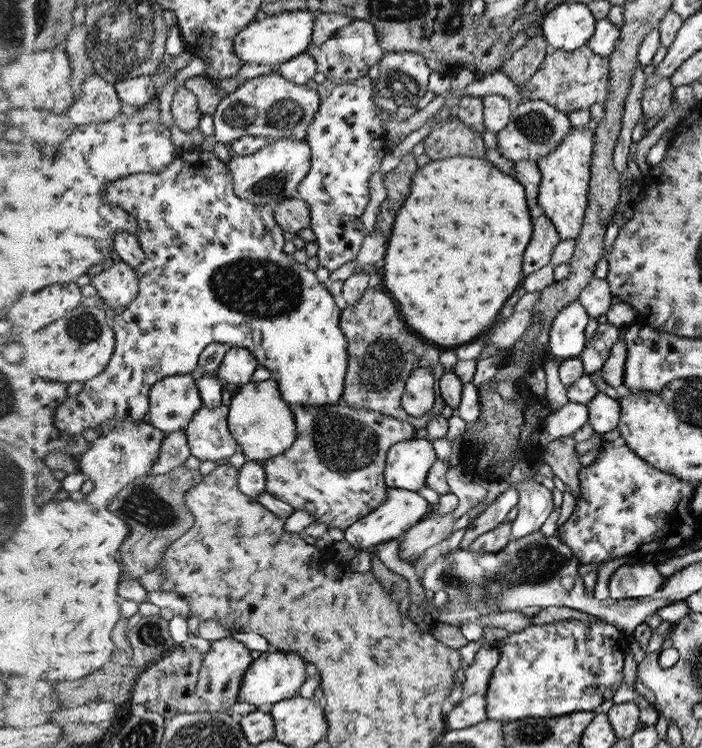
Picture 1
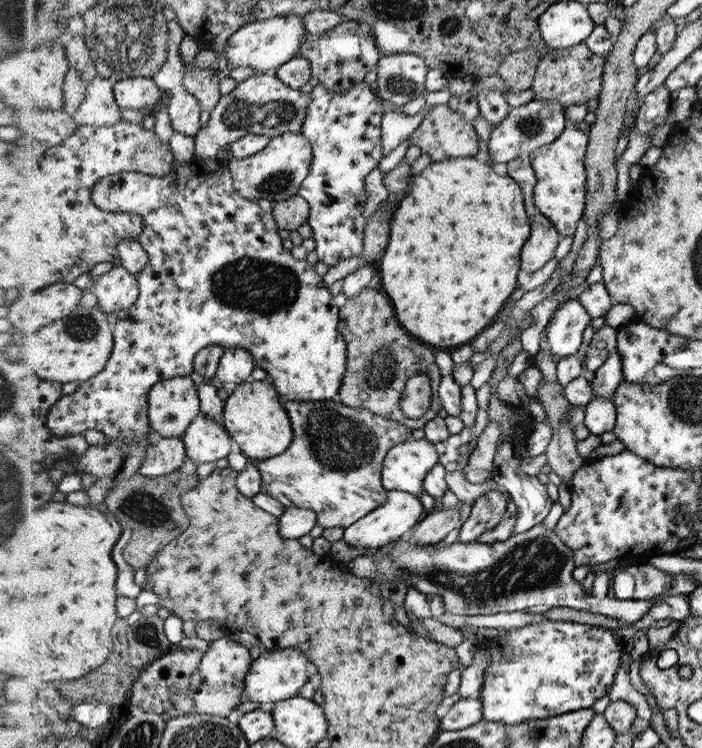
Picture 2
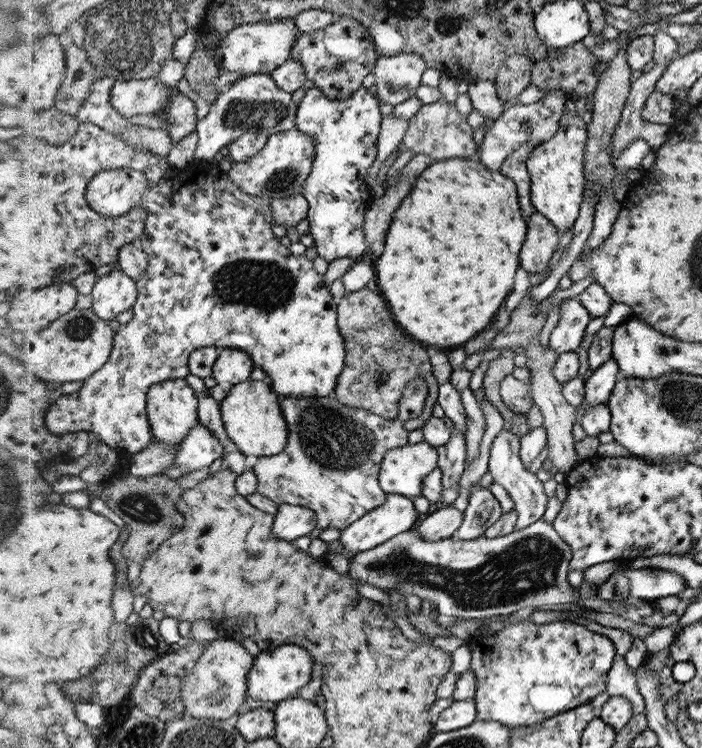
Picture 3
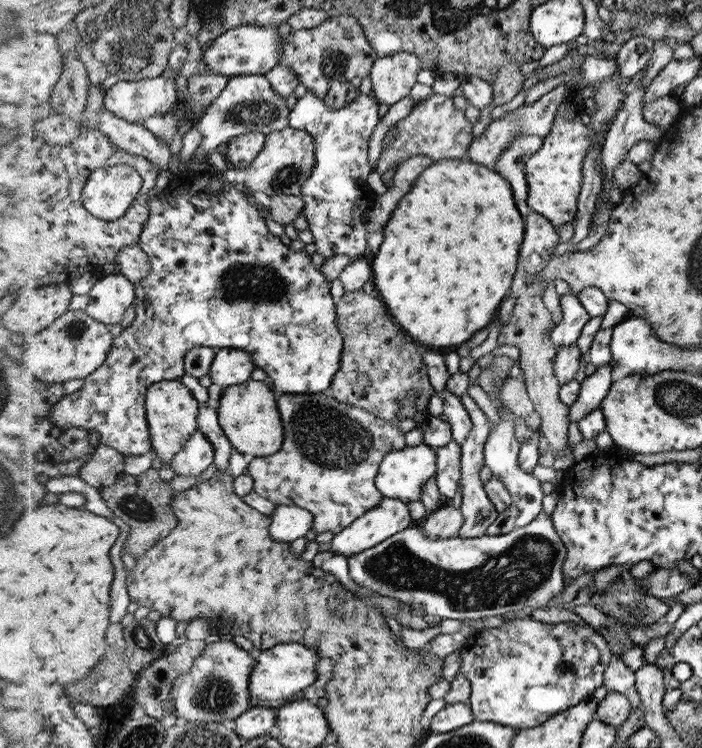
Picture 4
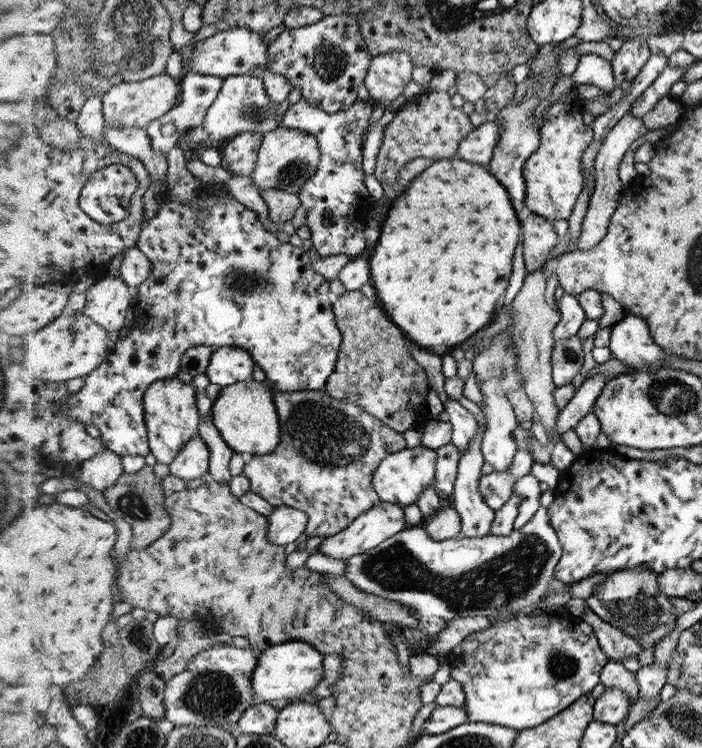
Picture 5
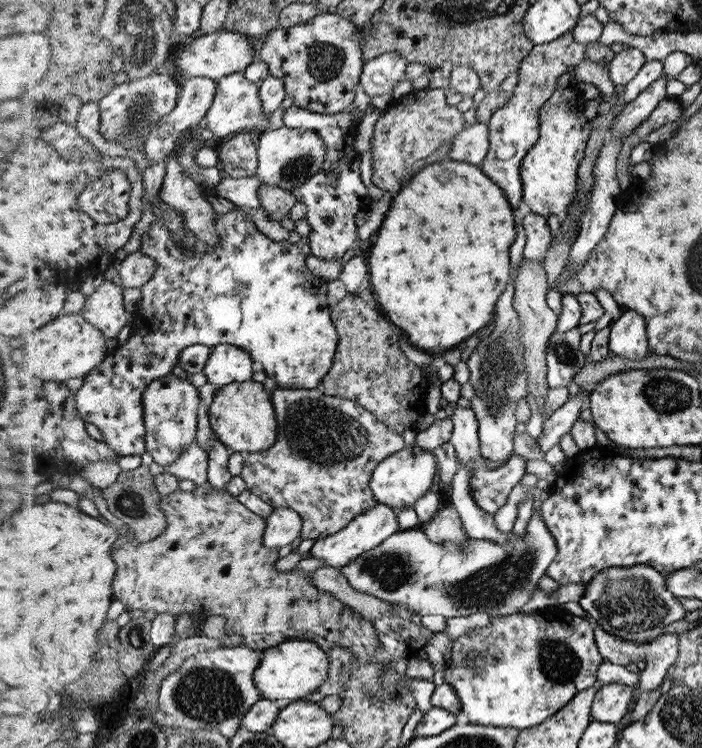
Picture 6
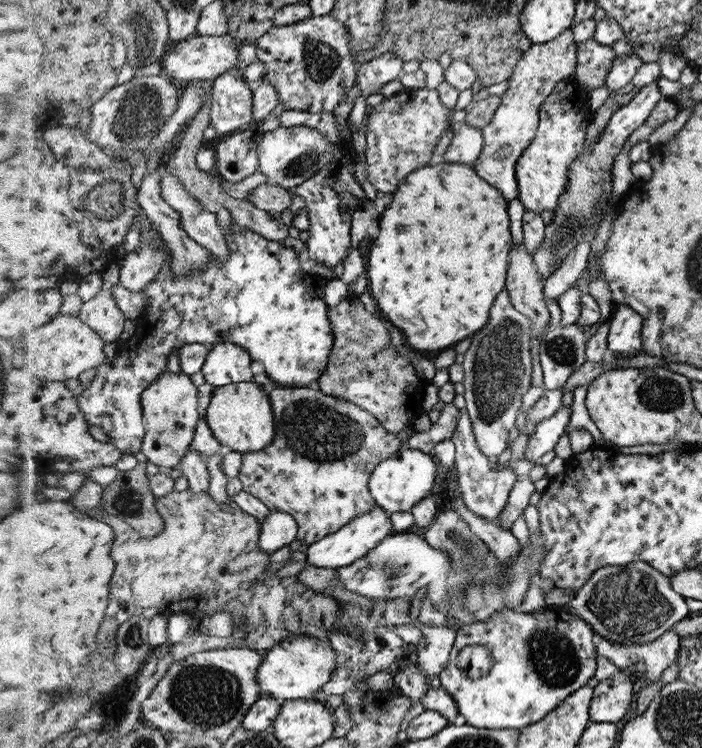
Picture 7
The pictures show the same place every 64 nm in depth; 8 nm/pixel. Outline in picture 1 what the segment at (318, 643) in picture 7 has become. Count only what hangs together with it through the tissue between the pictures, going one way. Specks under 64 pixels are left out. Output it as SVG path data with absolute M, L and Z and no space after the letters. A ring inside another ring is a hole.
M266 651L255 664L248 670L243 680L243 689L240 693L240 702L248 702L257 707L262 704L276 704L286 701L299 694L299 689L305 684L306 660L296 652L277 651L270 653Z

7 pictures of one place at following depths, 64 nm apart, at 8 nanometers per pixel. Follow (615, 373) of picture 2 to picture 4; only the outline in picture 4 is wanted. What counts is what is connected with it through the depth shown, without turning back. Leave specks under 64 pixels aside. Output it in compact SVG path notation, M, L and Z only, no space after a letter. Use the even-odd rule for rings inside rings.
M609 362L604 366L597 367L595 372L587 376L581 383L579 397L569 406L569 420L578 422L599 408L600 403L609 393L613 381L614 372Z

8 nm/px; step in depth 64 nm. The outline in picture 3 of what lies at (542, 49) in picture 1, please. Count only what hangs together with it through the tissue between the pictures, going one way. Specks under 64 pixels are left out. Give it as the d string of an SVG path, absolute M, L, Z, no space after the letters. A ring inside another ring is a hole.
M521 53L507 57L498 69L494 83L500 101L507 103L528 88L531 82L531 70L534 62Z

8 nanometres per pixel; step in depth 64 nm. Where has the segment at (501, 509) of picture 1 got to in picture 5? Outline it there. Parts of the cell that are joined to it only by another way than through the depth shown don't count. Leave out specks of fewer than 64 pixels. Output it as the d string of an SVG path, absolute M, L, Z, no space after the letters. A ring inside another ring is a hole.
M462 397L459 403L466 407L477 418L479 422L479 432L474 438L474 441L468 445L468 449L461 454L461 460L459 461L457 468L457 478L454 484L452 498L454 498L454 510L459 512L462 516L461 521L461 534L468 538L480 538L482 536L488 536L491 534L491 524L495 518L495 511L484 503L484 497L481 495L481 468L485 461L481 452L482 438L484 438L485 431L485 418L479 406L472 400L466 397Z

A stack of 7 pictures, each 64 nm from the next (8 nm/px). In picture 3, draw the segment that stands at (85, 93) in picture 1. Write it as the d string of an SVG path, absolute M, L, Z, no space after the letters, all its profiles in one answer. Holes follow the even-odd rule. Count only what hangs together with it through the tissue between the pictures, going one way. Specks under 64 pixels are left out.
M104 75L100 80L94 82L94 86L92 86L92 94L90 94L88 102L84 104L84 108L80 110L78 121L82 120L83 124L93 123L110 131L124 131L124 135L126 135L125 140L127 140L128 143L137 145L142 150L155 152L162 158L169 157L175 141L171 137L171 131L169 128L170 123L168 123L168 119L166 119L167 114L165 114L165 121L167 122L167 126L165 126L166 130L154 130L152 127L145 127L144 125L132 125L125 119L125 116L111 104L113 90L117 81L118 80L115 78Z

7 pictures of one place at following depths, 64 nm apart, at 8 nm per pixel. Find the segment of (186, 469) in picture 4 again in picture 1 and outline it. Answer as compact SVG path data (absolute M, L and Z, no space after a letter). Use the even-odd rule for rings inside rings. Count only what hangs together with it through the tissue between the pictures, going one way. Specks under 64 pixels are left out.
M230 406L204 407L196 413L187 429L190 447L200 462L230 459L238 452L236 441L229 423Z

